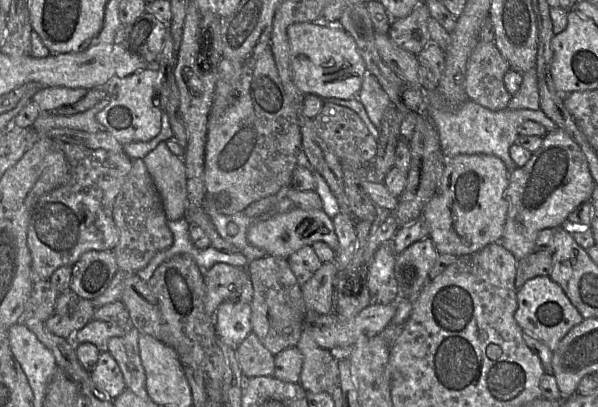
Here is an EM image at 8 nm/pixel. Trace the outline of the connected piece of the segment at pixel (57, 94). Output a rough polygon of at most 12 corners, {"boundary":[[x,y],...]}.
{"boundary":[[43,86],[32,97],[42,113],[76,103],[88,90]]}

